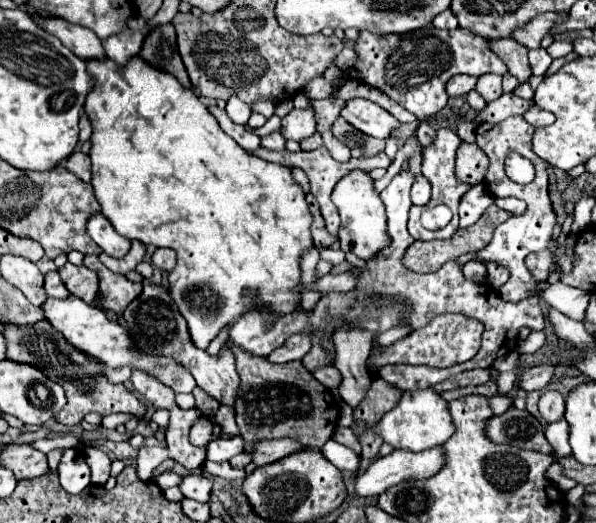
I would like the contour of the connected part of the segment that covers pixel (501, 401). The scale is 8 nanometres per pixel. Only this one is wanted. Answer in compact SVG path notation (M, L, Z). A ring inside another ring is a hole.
M494 394L494 396L488 396L486 398L488 402L490 402L490 408L492 408L492 412L494 414L502 414L510 404L512 404L512 400L510 398L506 398L506 396L500 396L500 394Z

